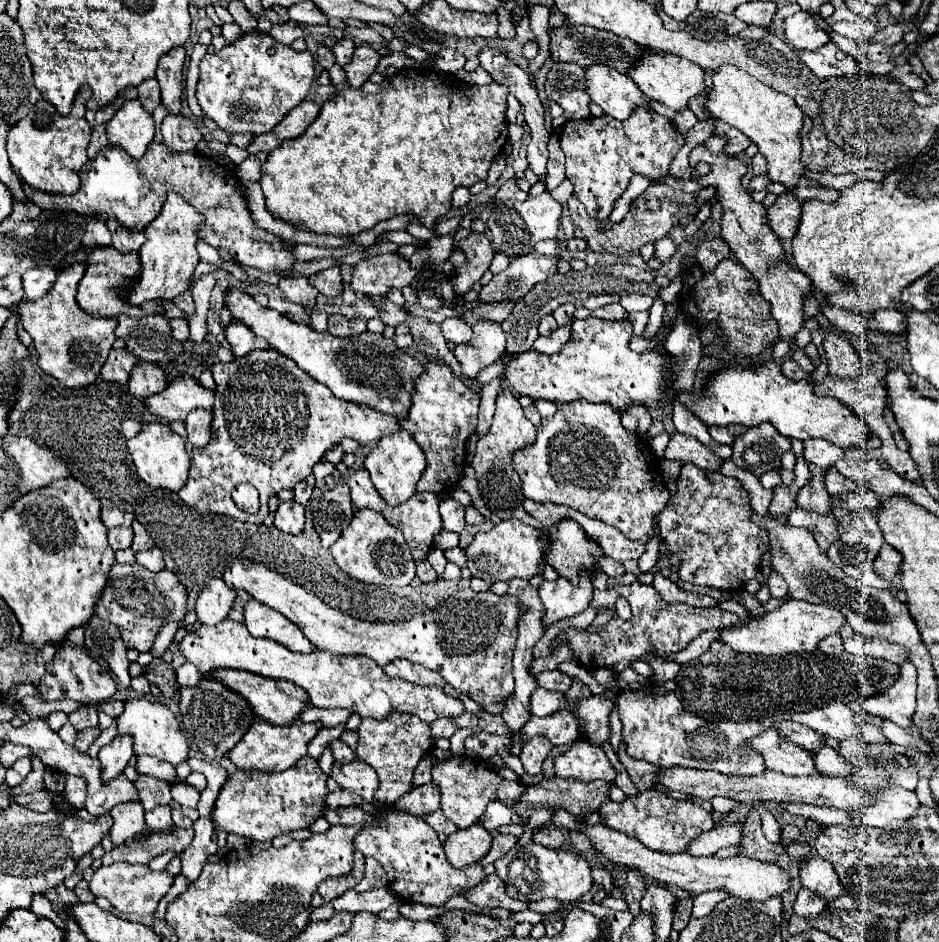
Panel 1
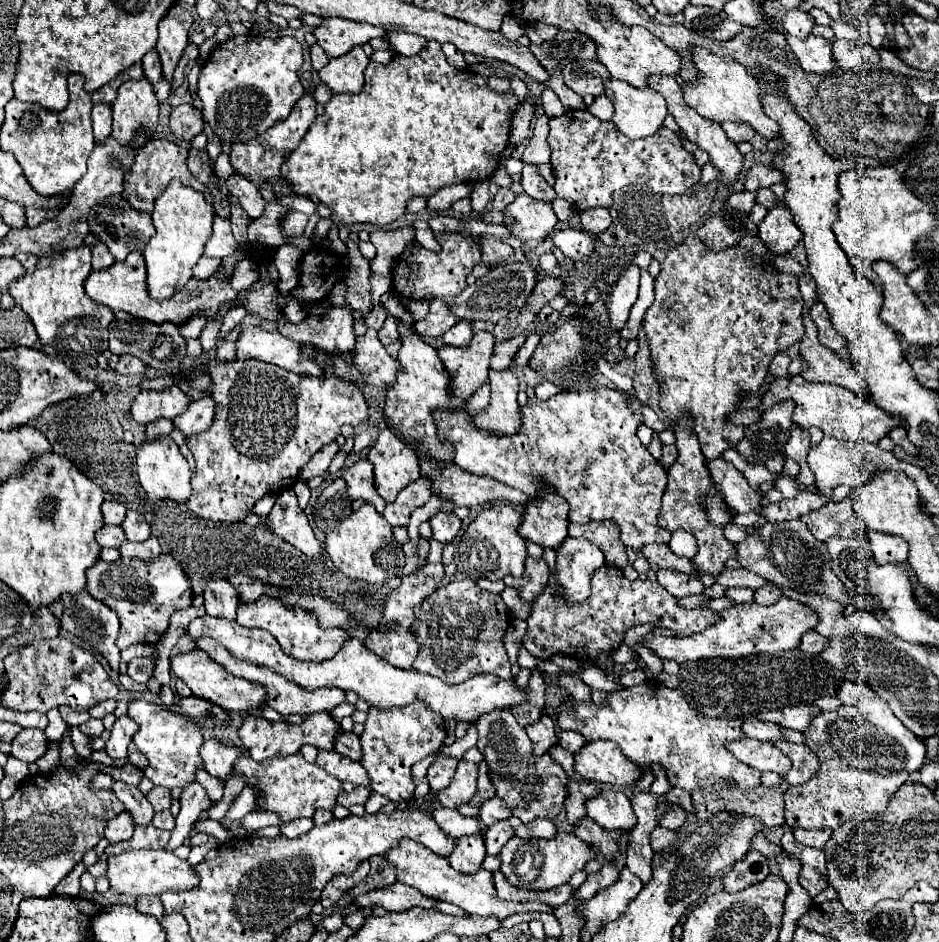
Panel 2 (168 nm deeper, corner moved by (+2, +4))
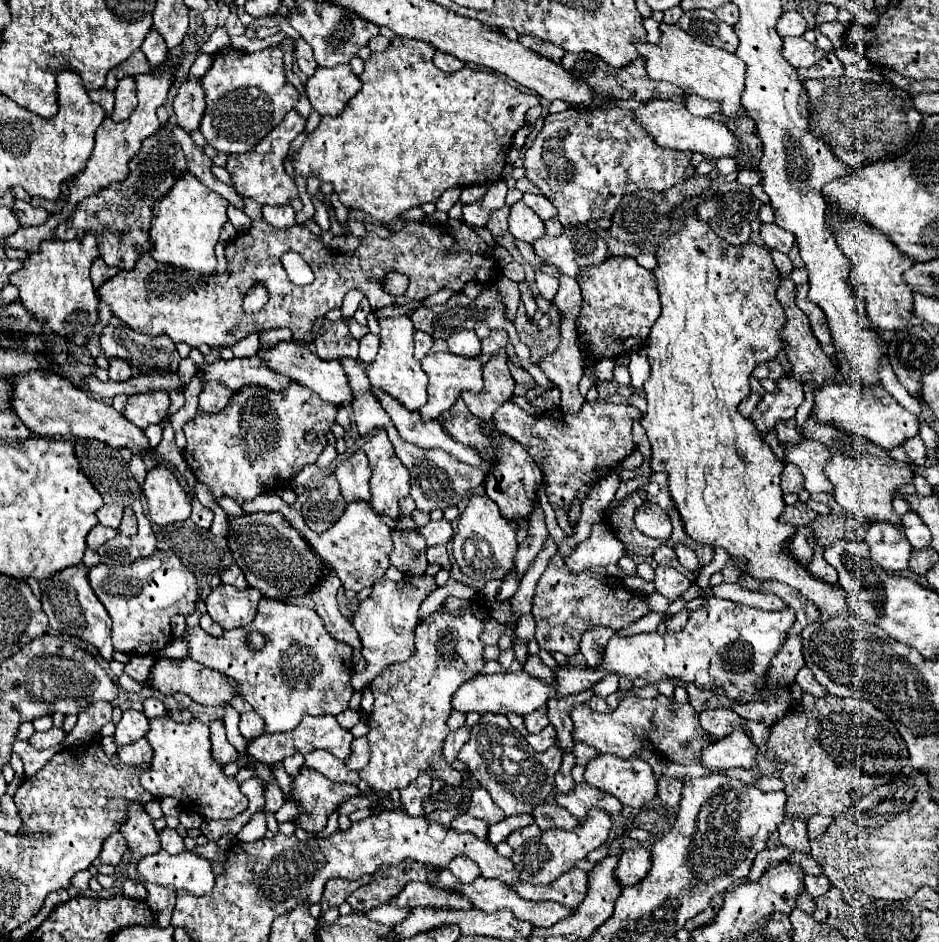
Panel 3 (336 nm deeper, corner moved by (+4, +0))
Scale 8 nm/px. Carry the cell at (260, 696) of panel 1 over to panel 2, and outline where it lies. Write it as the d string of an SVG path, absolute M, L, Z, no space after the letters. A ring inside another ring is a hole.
M192 650L188 654L176 654L170 658L170 672L186 682L194 696L210 700L218 706L222 706L228 712L238 712L238 710L252 710L260 708L264 704L264 688L256 682L248 682L244 678L236 678L230 672L226 672L220 664L210 660L202 650Z

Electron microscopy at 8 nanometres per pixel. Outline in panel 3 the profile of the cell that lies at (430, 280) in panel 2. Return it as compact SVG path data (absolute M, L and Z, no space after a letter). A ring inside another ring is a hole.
M260 218L252 222L248 232L238 234L230 244L230 262L224 274L212 274L204 282L204 278L198 280L192 272L158 264L142 254L132 270L118 272L96 292L100 300L112 308L114 316L124 320L136 332L148 336L168 334L174 342L186 342L196 348L200 344L234 346L252 330L272 328L290 328L296 340L310 340L312 322L328 310L338 308L346 292L352 288L360 288L370 300L370 306L380 310L390 304L404 306L410 300L424 300L442 288L462 292L470 280L480 284L492 284L496 280L498 264L494 258L470 252L450 252L452 248L454 240L444 226L408 222L400 232L394 232L388 238L368 234L362 238L362 244L354 254L342 254L326 248L306 226L296 224L286 230L276 230ZM290 250L298 252L314 270L316 280L312 284L296 286L288 280L280 258ZM394 270L408 270L410 276L410 286L402 296L392 296L384 290L384 280ZM376 278L380 278L380 282L376 282ZM258 282L268 288L270 300L264 310L248 316L242 310L242 298Z

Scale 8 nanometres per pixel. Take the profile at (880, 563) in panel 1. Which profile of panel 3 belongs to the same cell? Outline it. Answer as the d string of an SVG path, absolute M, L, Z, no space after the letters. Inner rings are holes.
M872 522L864 540L870 546L872 560L886 572L902 572L908 568L912 546L892 524Z

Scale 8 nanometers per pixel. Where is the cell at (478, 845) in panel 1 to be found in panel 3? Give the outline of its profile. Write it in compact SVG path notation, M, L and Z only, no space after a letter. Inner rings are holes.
M456 856L452 862L450 862L450 872L458 878L458 880L462 880L462 882L472 882L472 880L476 880L478 876L480 876L480 872L478 872L478 866L470 860L470 858L466 858L466 856Z

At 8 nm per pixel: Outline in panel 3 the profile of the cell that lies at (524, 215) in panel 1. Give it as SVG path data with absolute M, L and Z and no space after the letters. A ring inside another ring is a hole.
M520 200L510 208L508 232L514 238L532 244L536 238L542 238L546 234L546 226L544 226L544 220Z

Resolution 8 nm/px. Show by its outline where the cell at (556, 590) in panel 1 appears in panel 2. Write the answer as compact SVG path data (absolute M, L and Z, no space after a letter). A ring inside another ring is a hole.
M564 538L556 558L556 580L564 586L564 600L568 604L582 602L590 596L590 576L606 564L602 550L586 538Z

